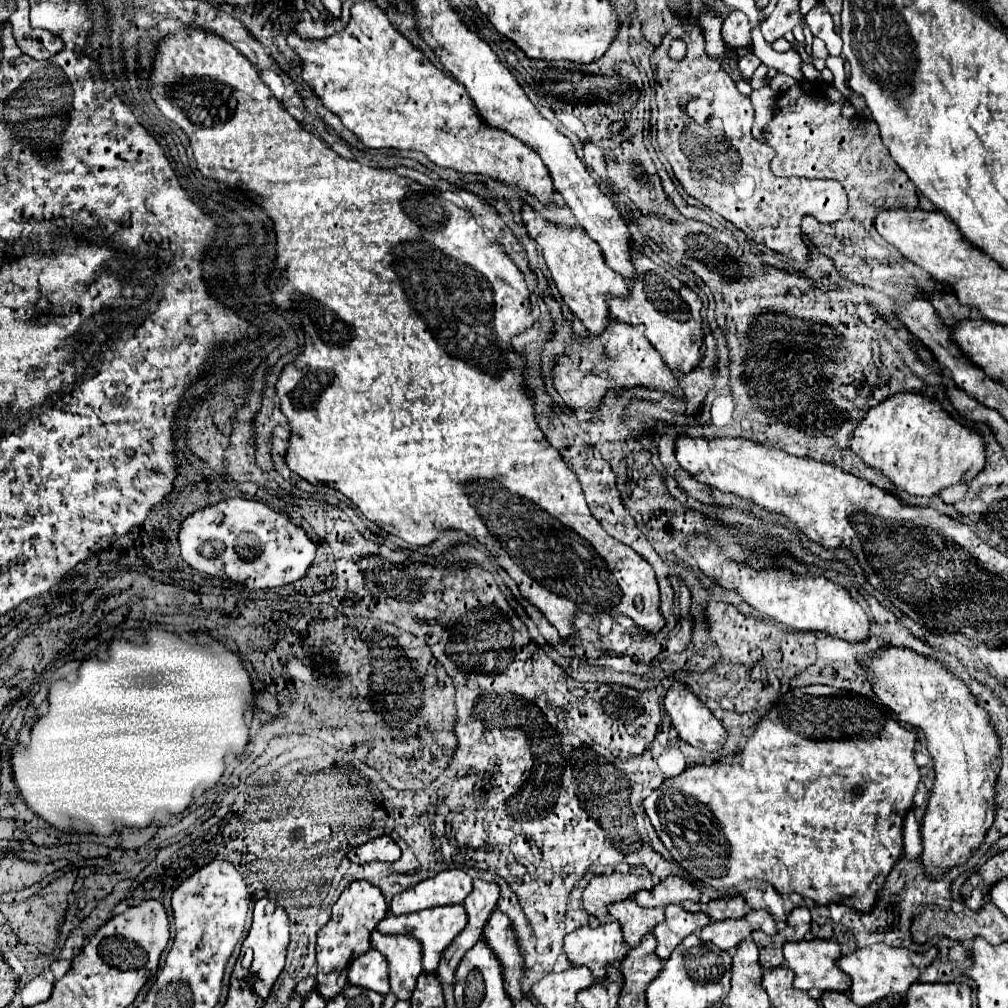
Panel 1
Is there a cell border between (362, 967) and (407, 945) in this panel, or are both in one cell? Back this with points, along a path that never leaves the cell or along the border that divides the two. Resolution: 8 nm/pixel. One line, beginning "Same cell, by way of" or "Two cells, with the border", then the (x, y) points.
Two cells, with the border (371, 949), (378, 950), (387, 959), (390, 972), (390, 991)

